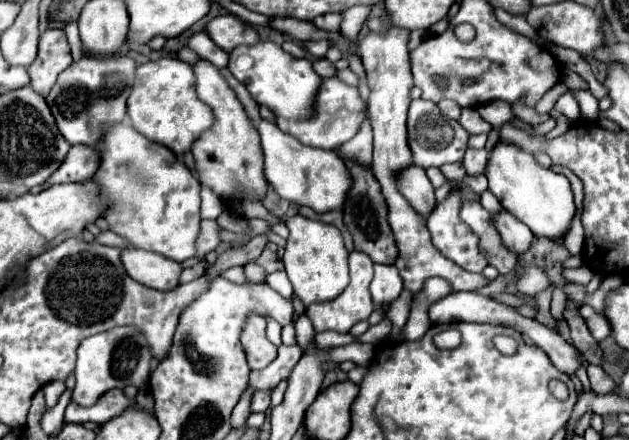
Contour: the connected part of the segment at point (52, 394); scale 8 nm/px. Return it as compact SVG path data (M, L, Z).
M52 381L52 383L44 385L42 391L44 391L44 395L46 395L46 405L48 405L48 409L58 403L58 397L64 393L64 389L66 389L64 381Z

